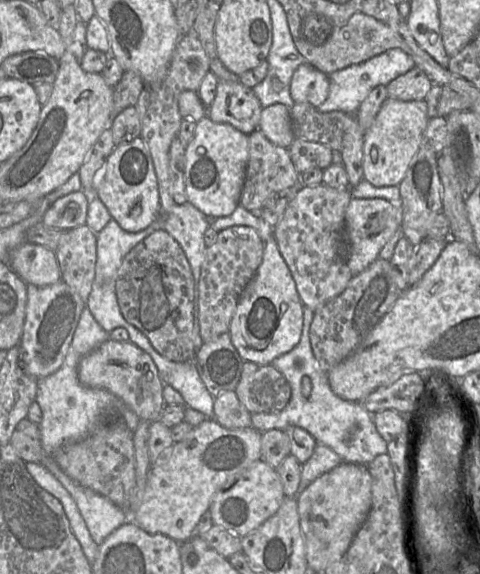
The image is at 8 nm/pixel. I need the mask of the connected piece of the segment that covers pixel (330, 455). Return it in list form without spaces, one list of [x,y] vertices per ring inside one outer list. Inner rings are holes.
[[[317,444],[311,457],[301,466],[301,481],[293,496],[299,495],[318,477],[338,466],[343,460],[329,447]]]

